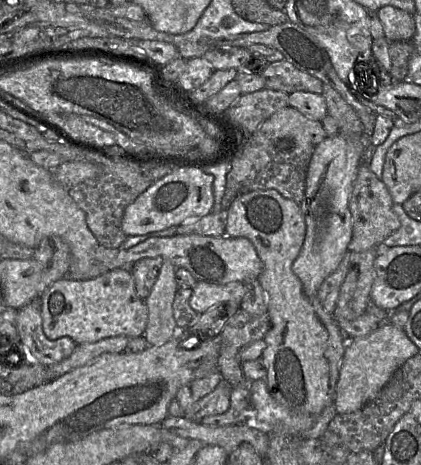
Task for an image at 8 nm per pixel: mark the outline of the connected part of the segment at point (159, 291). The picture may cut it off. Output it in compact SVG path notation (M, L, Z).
M164 260L154 286L144 300L148 308L148 322L143 337L149 346L158 346L169 341L178 331L173 317L173 301L178 285L176 267Z

